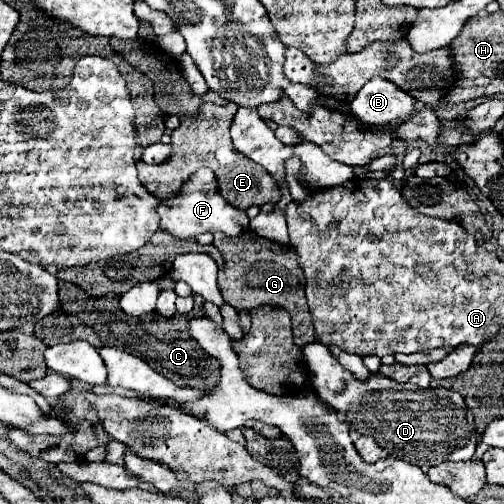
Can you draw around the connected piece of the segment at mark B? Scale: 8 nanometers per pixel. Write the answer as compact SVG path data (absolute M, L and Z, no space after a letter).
M372 77L352 99L350 111L366 123L404 121L414 113L416 99L392 81Z

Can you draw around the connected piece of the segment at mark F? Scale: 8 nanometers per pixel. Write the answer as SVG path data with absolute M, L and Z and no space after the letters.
M207 167L200 168L188 179L188 183L182 187L182 195L178 195L176 199L161 201L156 211L160 218L160 229L178 237L178 239L196 237L204 231L210 231L210 233L220 231L220 233L226 233L230 237L236 237L242 231L246 231L248 223L250 223L246 211L232 207L216 193L214 173Z

